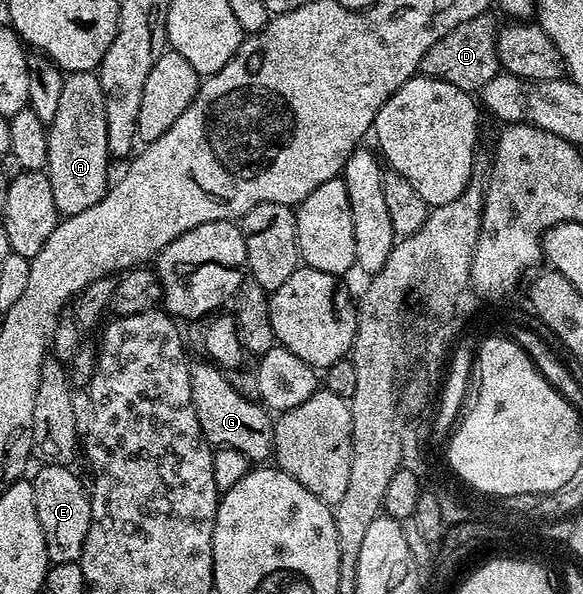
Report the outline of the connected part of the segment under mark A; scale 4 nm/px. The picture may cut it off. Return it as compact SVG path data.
M72 71L66 75L64 89L60 93L60 102L58 108L56 108L56 117L48 124L46 136L48 137L48 161L46 162L45 172L52 181L52 197L56 200L56 209L59 216L75 215L76 213L84 213L84 209L92 209L92 205L96 205L96 201L100 201L106 195L112 182L112 174L110 175L112 156L108 149L108 113L104 113L104 89L100 89L100 81L94 71Z

